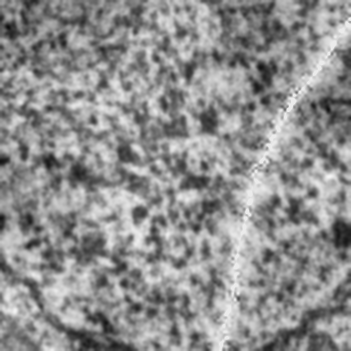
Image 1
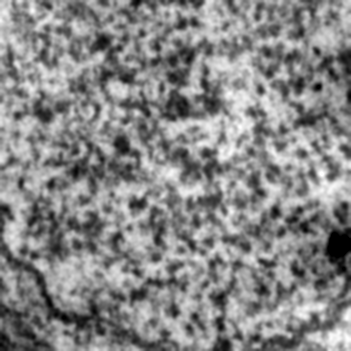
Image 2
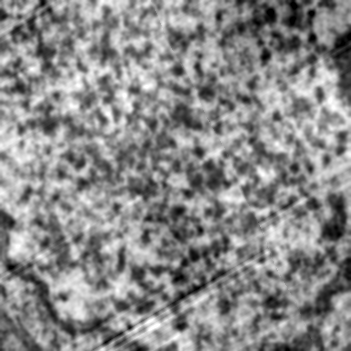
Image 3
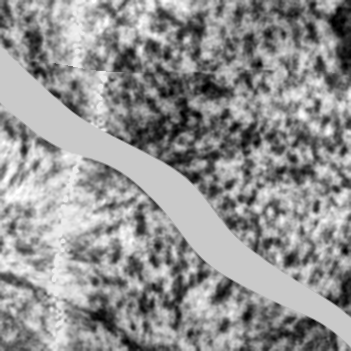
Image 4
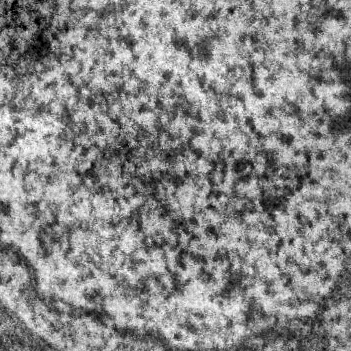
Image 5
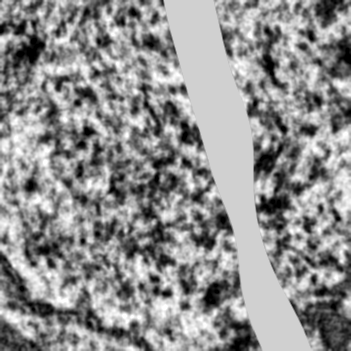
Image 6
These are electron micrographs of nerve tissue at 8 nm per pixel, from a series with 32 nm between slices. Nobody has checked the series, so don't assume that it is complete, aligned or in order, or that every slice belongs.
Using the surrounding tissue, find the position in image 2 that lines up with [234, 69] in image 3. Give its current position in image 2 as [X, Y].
[239, 81]

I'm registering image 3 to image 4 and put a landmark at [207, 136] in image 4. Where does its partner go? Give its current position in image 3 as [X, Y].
[180, 170]

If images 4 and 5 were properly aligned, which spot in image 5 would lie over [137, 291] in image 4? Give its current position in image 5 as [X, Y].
[131, 281]

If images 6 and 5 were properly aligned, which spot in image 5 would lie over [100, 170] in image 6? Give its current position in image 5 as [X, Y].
[111, 165]

